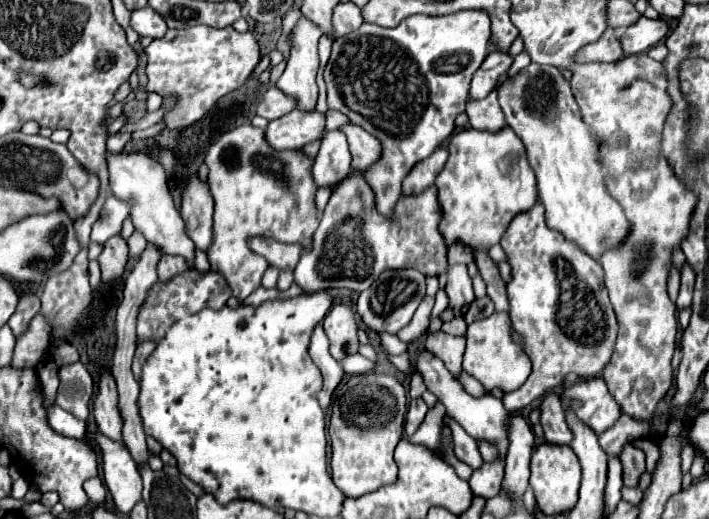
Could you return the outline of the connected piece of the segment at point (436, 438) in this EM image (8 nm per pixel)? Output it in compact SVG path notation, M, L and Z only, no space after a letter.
M436 404L432 410L428 410L428 414L426 414L422 426L420 426L420 428L416 430L416 434L410 436L408 440L416 442L416 444L426 444L432 452L442 454L442 460L448 462L448 464L456 470L456 474L458 474L460 478L468 480L470 474L472 474L472 468L470 468L468 464L464 464L464 462L460 462L460 460L454 456L452 442L444 442L444 438L442 438L442 428L444 428L444 422L442 422L442 420L444 420L444 416L446 416L444 406Z

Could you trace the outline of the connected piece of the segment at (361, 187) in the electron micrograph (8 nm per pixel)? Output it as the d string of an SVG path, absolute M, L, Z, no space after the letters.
M350 174L334 190L316 230L316 248L302 254L294 278L302 288L348 288L364 292L384 270L416 268L424 276L440 276L446 262L446 242L438 232L442 210L436 186L416 196L402 194L392 216L382 216L376 208L374 192L362 174Z

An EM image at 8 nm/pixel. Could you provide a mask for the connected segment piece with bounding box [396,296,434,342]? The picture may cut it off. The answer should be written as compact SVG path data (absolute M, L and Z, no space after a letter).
M426 296L426 298L422 300L422 304L418 306L412 322L410 322L408 326L404 326L396 336L398 336L402 342L414 342L414 340L418 340L418 338L428 330L432 306L434 306L434 298L432 298L432 296Z

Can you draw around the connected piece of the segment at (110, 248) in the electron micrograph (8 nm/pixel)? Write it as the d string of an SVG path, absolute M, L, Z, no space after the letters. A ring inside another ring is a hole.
M114 236L110 240L104 242L104 252L98 258L100 268L102 268L102 282L114 282L118 280L124 270L126 270L126 262L128 262L128 246L124 242L122 236Z

